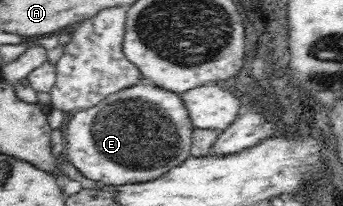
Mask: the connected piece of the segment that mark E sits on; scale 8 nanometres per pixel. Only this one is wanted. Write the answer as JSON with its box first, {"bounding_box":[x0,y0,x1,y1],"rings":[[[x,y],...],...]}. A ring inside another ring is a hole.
{"bounding_box":[63,81,195,186],"rings":[[[148,81],[110,94],[87,110],[75,111],[63,128],[71,164],[85,178],[115,186],[149,182],[181,166],[192,156],[195,130],[180,93]]]}

